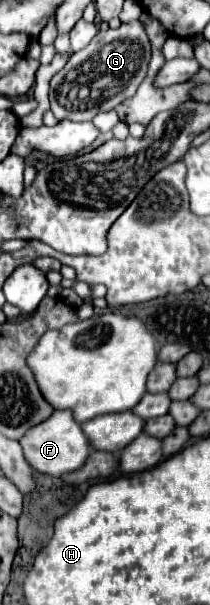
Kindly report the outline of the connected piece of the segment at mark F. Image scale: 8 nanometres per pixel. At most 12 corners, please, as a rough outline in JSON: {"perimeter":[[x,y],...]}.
{"perimeter":[[69,409],[19,443],[51,477],[81,469],[93,451]]}

